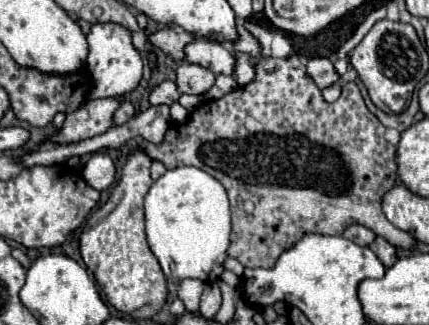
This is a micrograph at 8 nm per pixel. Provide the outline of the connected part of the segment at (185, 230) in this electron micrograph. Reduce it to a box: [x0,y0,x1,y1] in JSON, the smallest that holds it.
[145,166,231,282]

